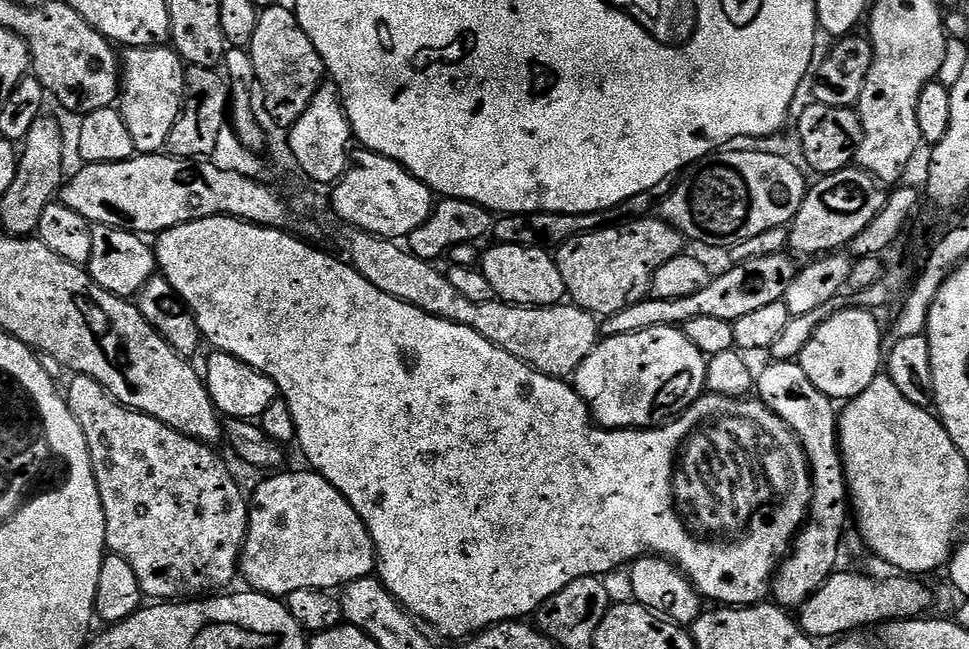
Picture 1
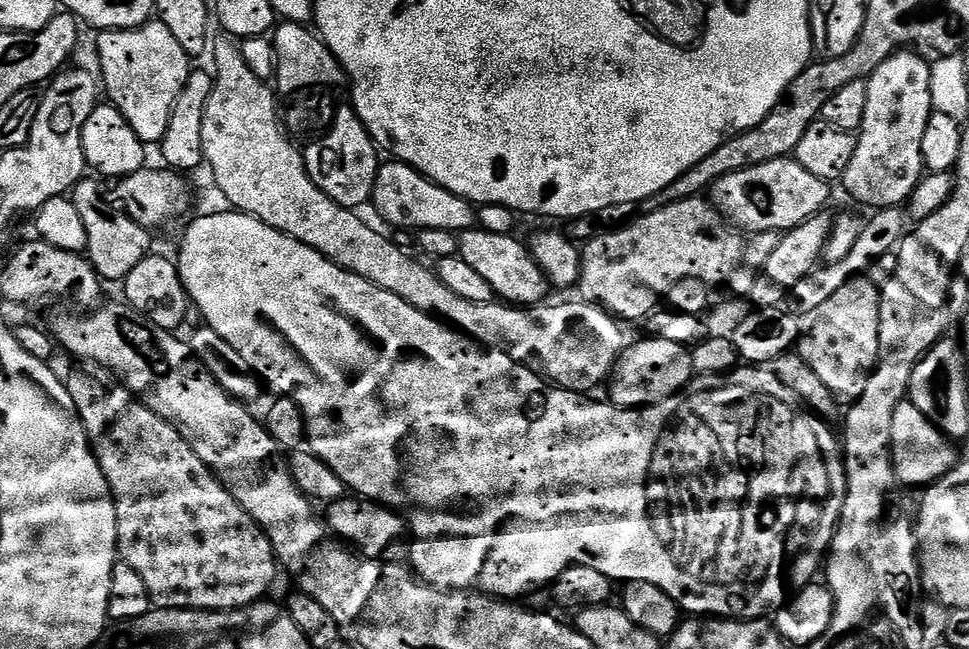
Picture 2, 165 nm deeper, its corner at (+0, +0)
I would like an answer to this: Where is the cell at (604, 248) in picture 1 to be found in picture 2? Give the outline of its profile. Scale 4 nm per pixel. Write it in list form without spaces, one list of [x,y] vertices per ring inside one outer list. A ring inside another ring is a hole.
[[[704,198],[679,200],[664,208],[648,210],[645,216],[638,217],[633,224],[628,224],[617,232],[604,232],[601,236],[594,236],[587,241],[588,245],[583,245],[580,253],[579,299],[583,303],[604,309],[621,321],[643,321],[651,316],[657,311],[659,304],[656,303],[659,300],[661,303],[662,297],[667,293],[668,285],[682,278],[698,278],[709,286],[723,285],[737,267],[745,248],[745,241],[740,240],[741,233],[729,227],[724,217]]]

